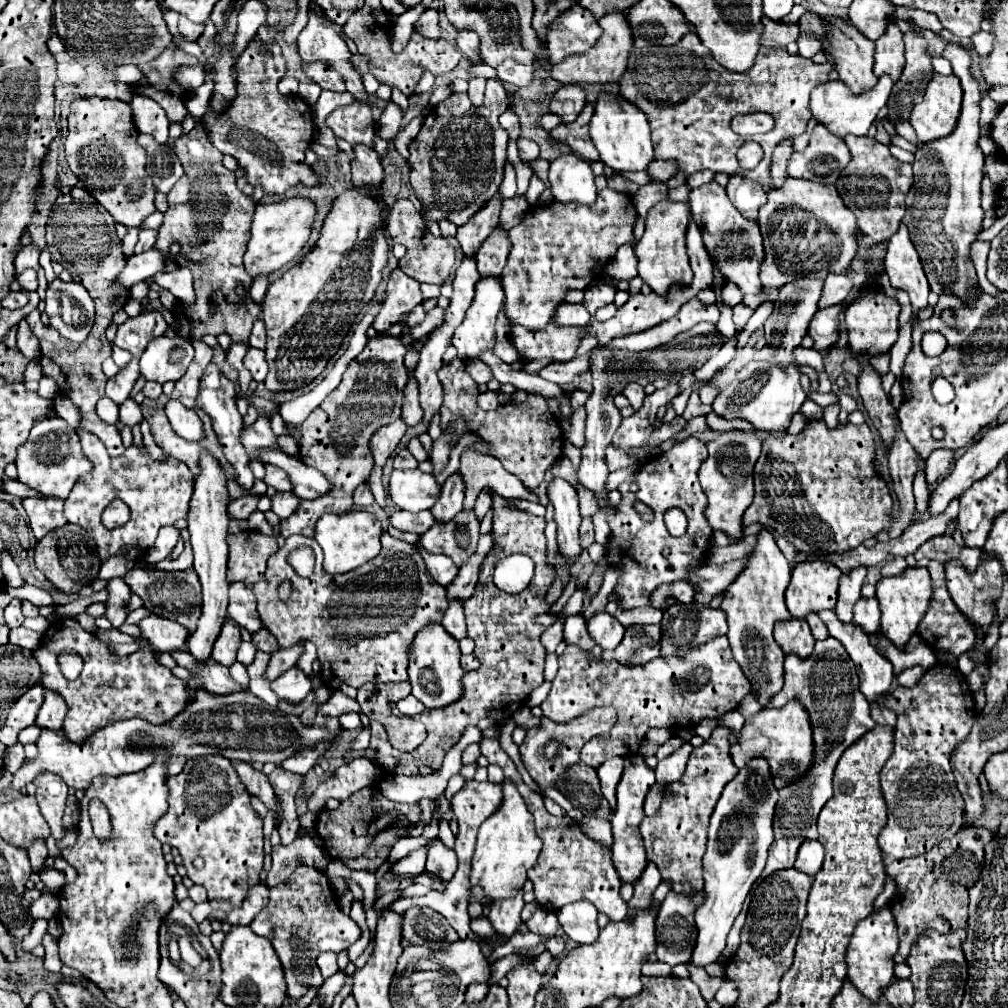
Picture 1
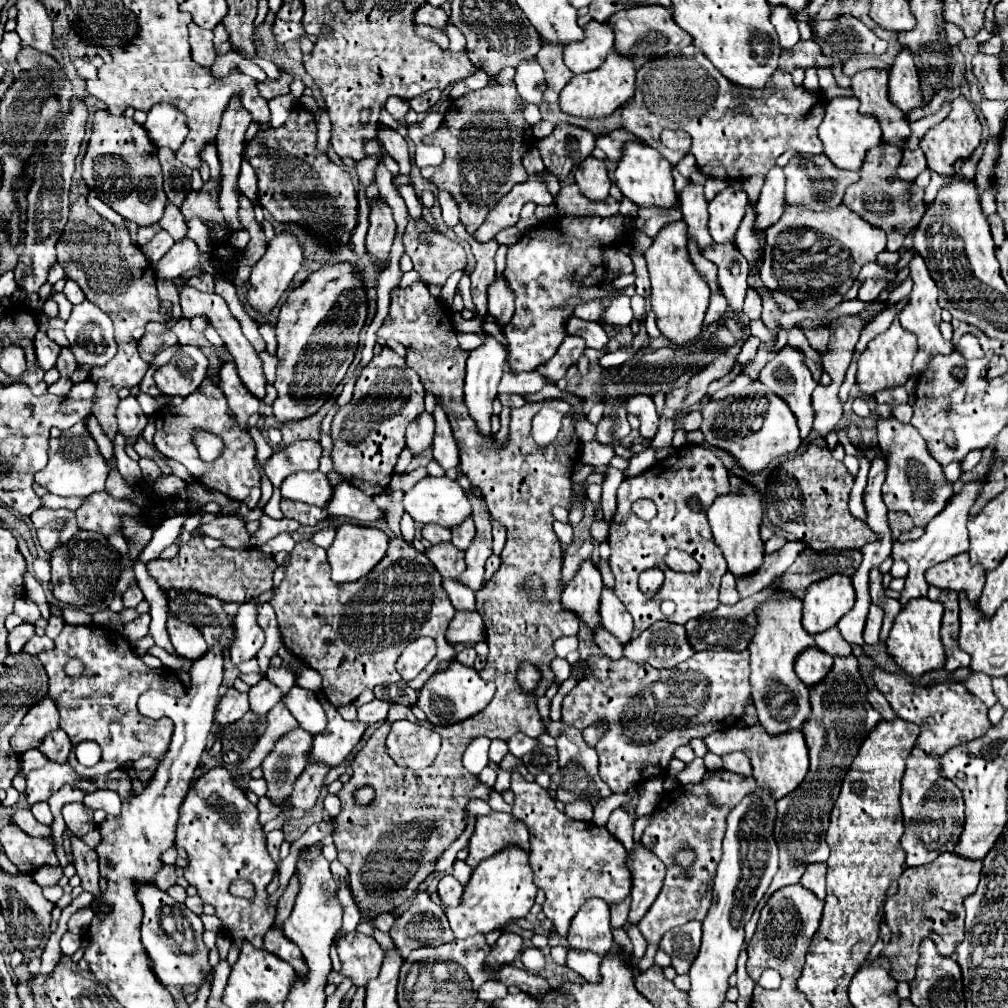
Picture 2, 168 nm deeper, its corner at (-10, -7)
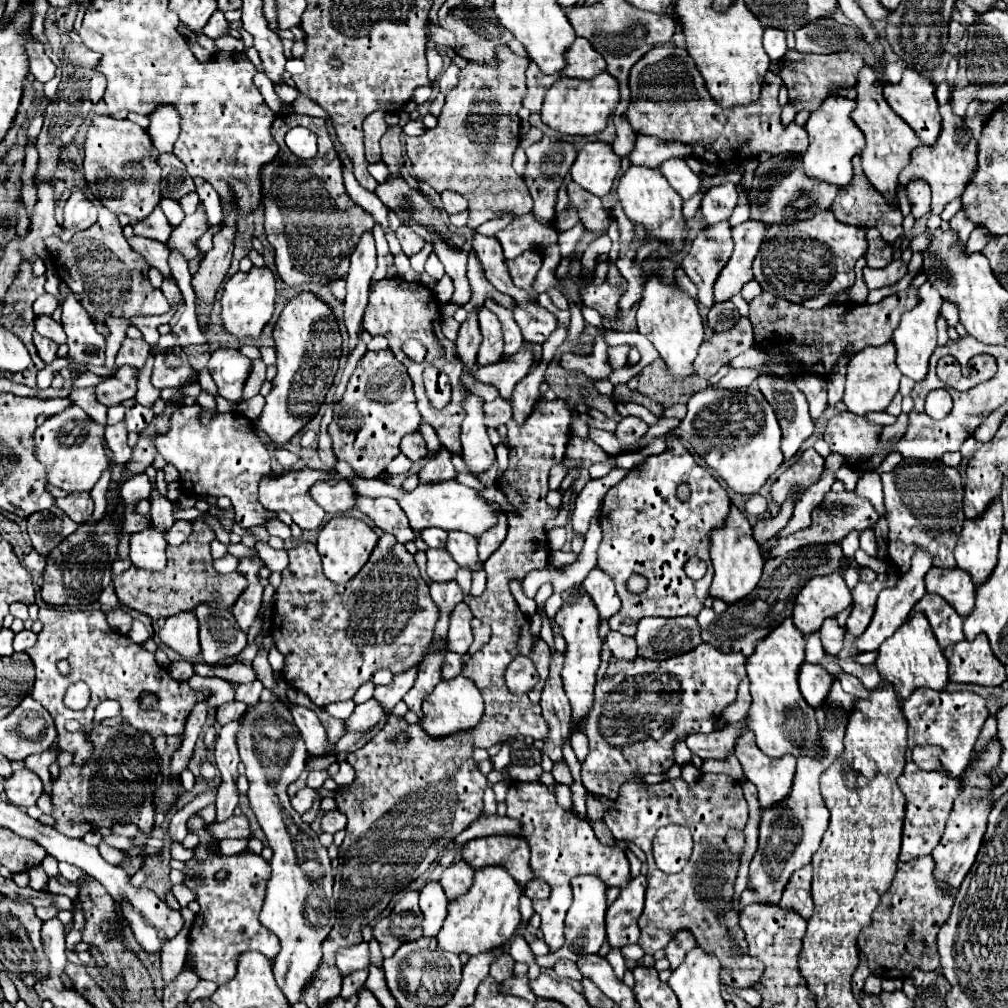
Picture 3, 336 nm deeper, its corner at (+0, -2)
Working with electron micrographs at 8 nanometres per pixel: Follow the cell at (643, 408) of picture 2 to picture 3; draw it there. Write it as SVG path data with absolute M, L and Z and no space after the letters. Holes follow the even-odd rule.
M623 417L621 423L617 425L617 431L615 435L621 439L621 441L637 441L641 439L645 433L647 433L647 423L637 419L637 417Z

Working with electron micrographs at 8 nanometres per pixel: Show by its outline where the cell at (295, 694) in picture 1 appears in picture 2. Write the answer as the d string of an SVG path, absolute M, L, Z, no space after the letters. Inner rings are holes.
M293 686L281 700L289 712L295 716L299 726L311 734L319 734L327 726L327 716L317 700L315 692L301 686Z

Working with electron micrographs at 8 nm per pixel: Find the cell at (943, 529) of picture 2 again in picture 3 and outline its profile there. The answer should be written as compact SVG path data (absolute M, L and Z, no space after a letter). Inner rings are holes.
M917 549L915 555L913 555L913 561L911 561L911 569L899 577L897 585L893 589L883 589L881 595L879 595L879 601L877 601L877 609L875 609L875 615L869 623L869 627L865 629L863 635L859 635L855 639L855 649L857 653L865 653L865 651L877 651L877 647L881 647L881 643L891 637L897 627L901 627L901 623L907 621L907 615L909 611L913 609L913 605L925 595L925 583L923 583L923 577L925 577L925 571L929 571L931 567L931 555Z

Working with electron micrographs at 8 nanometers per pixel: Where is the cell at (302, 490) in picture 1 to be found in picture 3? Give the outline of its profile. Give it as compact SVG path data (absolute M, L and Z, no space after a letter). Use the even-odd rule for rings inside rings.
M357 497L357 509L361 509L361 513L365 513L379 529L383 529L385 533L391 533L399 543L405 545L409 541L415 541L415 533L409 527L405 513L401 511L401 507L395 499Z

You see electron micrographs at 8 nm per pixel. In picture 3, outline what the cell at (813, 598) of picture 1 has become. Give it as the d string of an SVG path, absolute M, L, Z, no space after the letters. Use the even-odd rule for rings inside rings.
M839 573L811 579L801 593L793 609L793 621L803 635L819 631L825 619L835 617L851 605L851 591Z

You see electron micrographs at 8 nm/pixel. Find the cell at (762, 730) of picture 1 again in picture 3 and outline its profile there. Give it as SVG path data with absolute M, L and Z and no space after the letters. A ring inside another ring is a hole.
M747 731L739 739L735 753L745 777L757 787L763 807L771 807L787 799L795 775L795 759L791 755L785 755L783 759L767 757L755 745L755 737L751 731Z

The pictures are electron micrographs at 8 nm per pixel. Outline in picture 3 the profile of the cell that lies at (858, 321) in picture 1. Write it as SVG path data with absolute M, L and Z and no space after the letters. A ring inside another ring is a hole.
M885 343L881 347L865 347L863 351L859 351L851 359L851 363L847 365L845 379L847 379L847 383L845 383L843 403L845 403L847 411L851 411L855 415L867 415L873 411L887 411L889 403L897 395L899 379L901 379L901 371L895 365L893 343Z

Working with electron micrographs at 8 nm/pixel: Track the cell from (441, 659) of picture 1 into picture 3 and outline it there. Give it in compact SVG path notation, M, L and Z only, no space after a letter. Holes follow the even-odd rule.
M459 675L451 681L441 681L435 685L433 693L427 695L427 699L423 703L423 719L419 725L433 739L441 739L443 735L455 735L459 731L469 731L469 729L477 727L477 723L481 723L481 715L483 715L481 693L473 685L473 681Z

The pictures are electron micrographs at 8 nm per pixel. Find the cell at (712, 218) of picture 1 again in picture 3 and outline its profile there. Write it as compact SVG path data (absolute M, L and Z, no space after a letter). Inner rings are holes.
M723 183L717 187L711 187L703 201L701 201L701 213L707 221L707 225L715 225L719 221L729 219L731 211L737 205L737 189L733 183Z

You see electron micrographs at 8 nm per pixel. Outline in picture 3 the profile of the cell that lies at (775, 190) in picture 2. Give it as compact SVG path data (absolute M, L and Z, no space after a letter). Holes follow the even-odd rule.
M745 221L733 227L735 251L715 283L715 293L713 293L715 303L729 301L733 295L741 291L745 283L753 279L751 265L761 247L763 233L765 233L765 225L761 221Z

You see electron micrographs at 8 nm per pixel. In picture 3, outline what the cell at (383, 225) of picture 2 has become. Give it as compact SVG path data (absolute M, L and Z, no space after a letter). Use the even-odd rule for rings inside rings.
M365 233L351 255L351 271L347 277L347 297L343 309L343 323L349 331L349 353L357 345L357 333L361 329L363 311L367 307L369 285L373 271L377 267L375 261L375 241L371 233Z

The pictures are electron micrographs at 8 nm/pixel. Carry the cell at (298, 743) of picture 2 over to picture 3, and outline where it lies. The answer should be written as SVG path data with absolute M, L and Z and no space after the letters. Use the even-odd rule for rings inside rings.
M257 703L255 707L249 709L249 713L243 719L241 731L237 733L237 747L239 747L239 757L245 765L245 775L249 781L249 805L253 813L257 815L257 821L267 837L269 847L273 849L273 859L271 859L271 875L267 881L267 897L265 905L261 909L259 921L263 927L273 931L279 941L281 941L281 953L273 961L273 973L279 989L287 997L287 1001L293 1005L295 1001L301 999L307 983L311 981L313 973L319 967L321 961L321 943L327 939L329 931L333 929L335 923L335 903L333 903L333 869L331 869L331 859L327 855L327 847L319 843L319 835L301 821L299 813L291 807L289 795L287 795L287 785L295 781L301 771L305 769L305 743L293 723L293 717L289 715L289 709L283 703Z

